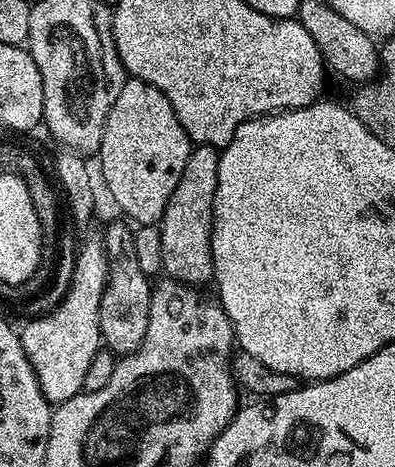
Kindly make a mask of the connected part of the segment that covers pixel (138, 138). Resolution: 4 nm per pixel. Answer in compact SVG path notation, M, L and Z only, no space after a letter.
M128 78L110 106L98 159L113 202L133 225L159 225L193 147L178 114L174 114L174 106L170 106L170 98L146 82Z

